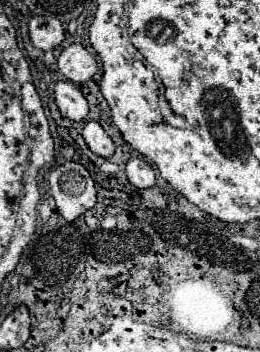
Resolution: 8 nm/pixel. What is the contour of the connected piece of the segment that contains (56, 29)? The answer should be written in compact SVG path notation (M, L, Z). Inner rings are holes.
M32 17L28 23L32 45L50 51L64 41L64 25L56 17Z

